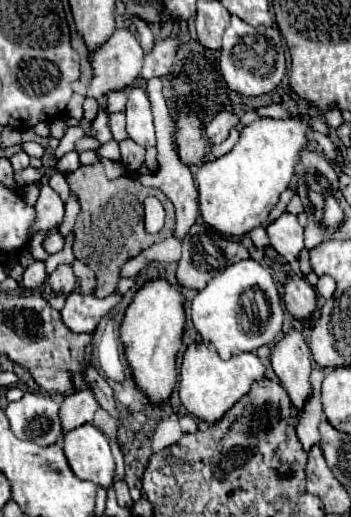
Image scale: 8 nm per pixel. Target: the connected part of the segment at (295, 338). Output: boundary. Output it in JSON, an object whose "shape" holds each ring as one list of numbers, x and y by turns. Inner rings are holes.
{"shape":[[291,329,281,337,271,351,271,365,281,385,291,397,295,409,311,397,311,351,299,329]]}

